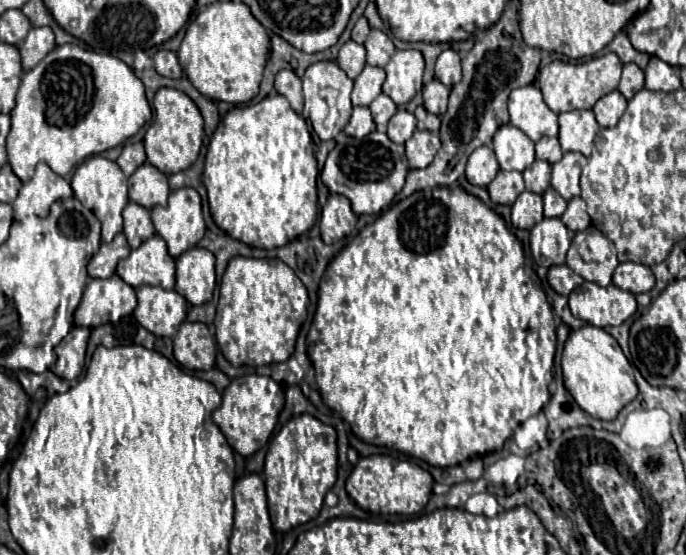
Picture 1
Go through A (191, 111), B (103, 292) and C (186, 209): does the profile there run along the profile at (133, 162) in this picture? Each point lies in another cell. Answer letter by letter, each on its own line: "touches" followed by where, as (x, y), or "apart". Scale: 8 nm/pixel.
A: touches (144, 151)
B: apart
C: apart

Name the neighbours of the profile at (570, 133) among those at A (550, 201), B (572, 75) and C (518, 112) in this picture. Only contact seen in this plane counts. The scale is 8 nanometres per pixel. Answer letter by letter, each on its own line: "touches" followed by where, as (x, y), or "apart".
A: apart
B: touches (575, 109)
C: touches (558, 125)

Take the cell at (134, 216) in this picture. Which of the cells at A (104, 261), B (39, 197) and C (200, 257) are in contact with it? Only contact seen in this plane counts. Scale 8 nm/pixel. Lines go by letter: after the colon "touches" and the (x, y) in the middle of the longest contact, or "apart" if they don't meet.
A: touches (127, 240)
B: apart
C: apart

